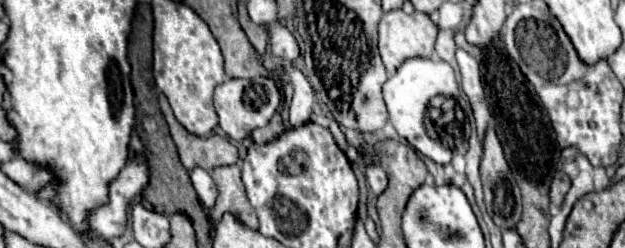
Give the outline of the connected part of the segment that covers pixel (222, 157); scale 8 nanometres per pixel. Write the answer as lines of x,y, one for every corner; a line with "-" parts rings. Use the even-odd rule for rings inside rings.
164,94
158,96
160,102
160,110
168,122
172,140
178,148
180,160
184,164
186,170
194,170
196,166
204,168
206,172
212,172
216,166
224,166
224,164
236,164
238,162
238,150
220,136
208,136
208,138
198,138
194,134
190,134
172,114
168,100

